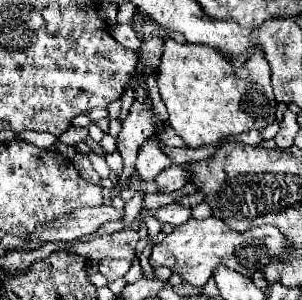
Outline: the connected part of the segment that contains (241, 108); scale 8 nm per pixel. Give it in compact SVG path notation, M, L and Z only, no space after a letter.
M164 38L158 89L170 113L168 123L188 147L212 145L222 137L264 129L274 121L276 99L272 93L270 65L262 47L254 47L248 53L246 63L236 67L214 47L190 43L178 45L172 38Z

